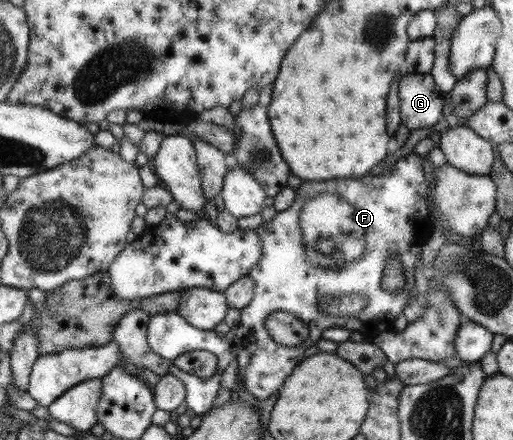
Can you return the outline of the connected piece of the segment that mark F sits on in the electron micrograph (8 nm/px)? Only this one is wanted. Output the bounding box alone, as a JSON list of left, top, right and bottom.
[147,153,435,415]

